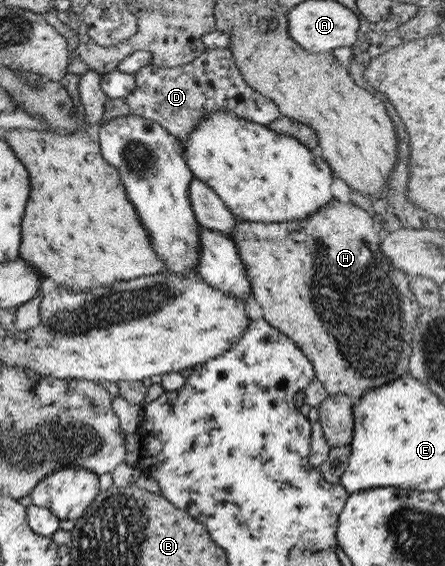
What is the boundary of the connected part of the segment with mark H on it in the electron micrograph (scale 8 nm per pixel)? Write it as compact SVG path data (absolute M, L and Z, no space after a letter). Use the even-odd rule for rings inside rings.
M332 199L329 203L325 203L321 209L317 209L315 213L311 213L309 217L299 219L299 221L257 223L237 218L233 237L230 238L231 242L235 244L239 259L245 267L249 282L251 282L252 297L255 298L261 308L264 321L267 321L271 327L277 329L299 347L303 355L312 363L314 379L323 386L323 389L326 389L328 395L339 393L349 397L353 402L359 400L366 393L365 391L385 385L385 383L397 379L399 375L403 375L407 371L407 361L409 361L409 355L411 355L411 337L414 337L413 331L416 327L417 313L419 312L417 302L410 291L409 277L400 270L395 270L386 261L385 255L379 249L380 239L384 232L379 225L379 221L375 221L375 219L377 218L372 213L367 213L355 204L340 203Z

